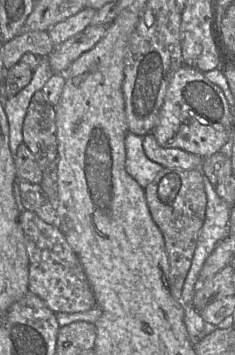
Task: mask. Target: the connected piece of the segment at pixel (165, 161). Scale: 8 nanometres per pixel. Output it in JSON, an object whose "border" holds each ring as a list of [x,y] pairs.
{"border":[[[152,132],[143,136],[143,149],[150,160],[167,168],[190,170],[200,168],[203,162],[198,155],[178,148],[161,147]]]}

